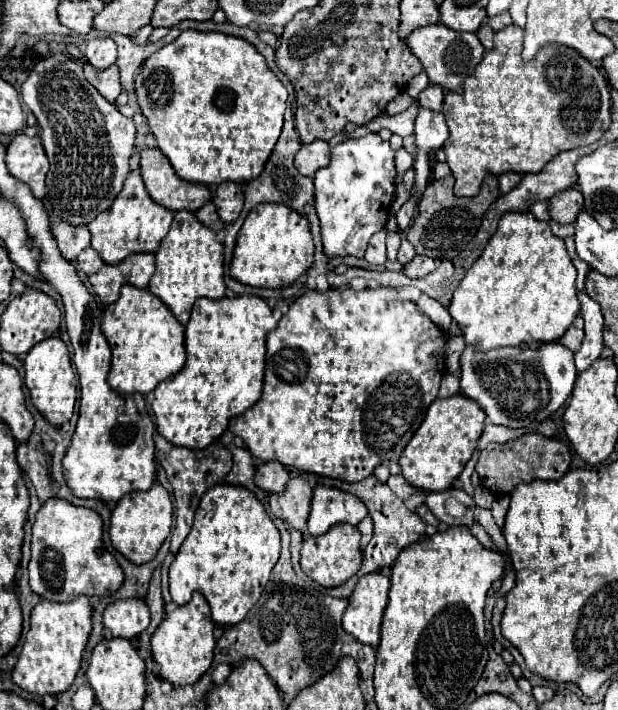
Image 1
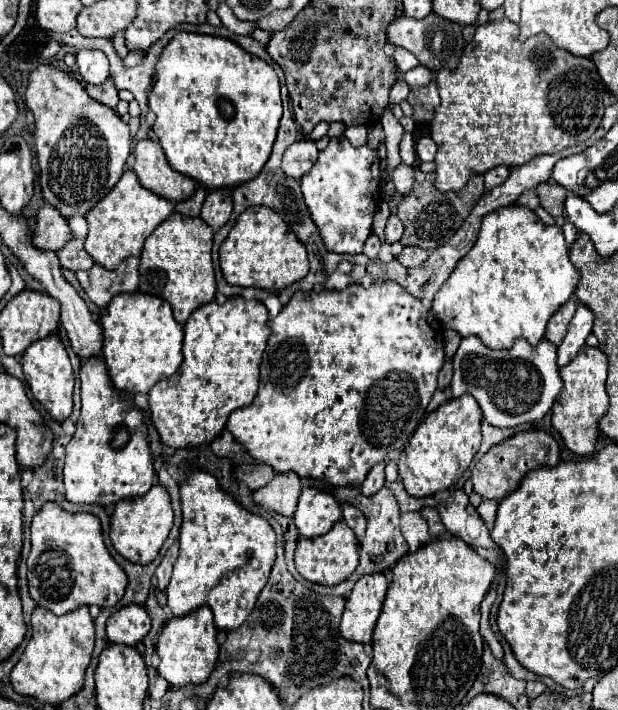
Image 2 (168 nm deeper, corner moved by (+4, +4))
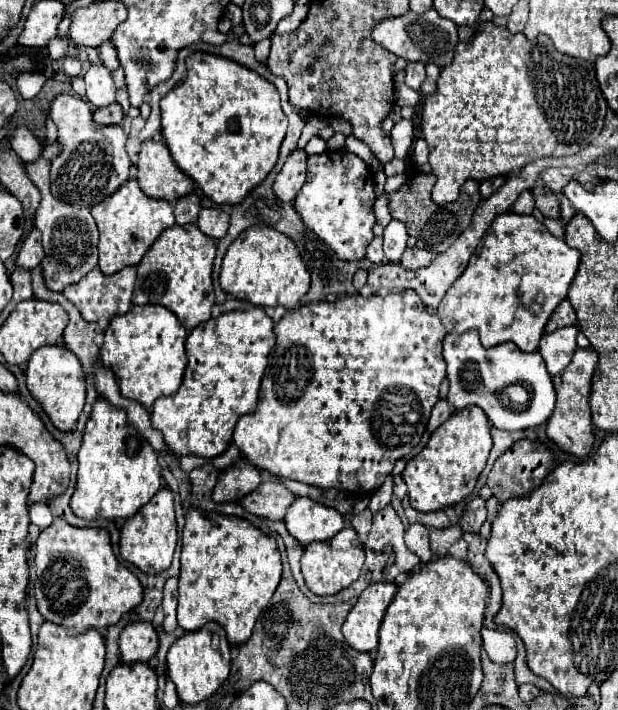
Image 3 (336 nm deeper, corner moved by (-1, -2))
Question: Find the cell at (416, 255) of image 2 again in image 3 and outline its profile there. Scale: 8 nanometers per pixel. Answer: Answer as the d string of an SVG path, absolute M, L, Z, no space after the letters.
M406 248L406 252L402 254L400 266L406 270L418 270L418 268L426 268L430 266L430 262L434 260L434 256L426 250L420 248Z

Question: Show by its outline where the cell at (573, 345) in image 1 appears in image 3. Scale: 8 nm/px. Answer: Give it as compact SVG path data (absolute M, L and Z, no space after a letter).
M562 300L546 324L546 334L552 334L554 330L572 326L572 324L576 324L576 312L574 312L570 300Z

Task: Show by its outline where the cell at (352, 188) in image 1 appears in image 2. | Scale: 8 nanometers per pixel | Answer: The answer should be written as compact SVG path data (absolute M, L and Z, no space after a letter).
M343 136L331 138L313 168L301 178L301 192L325 248L339 254L361 254L371 234L373 214L381 202L377 152L369 146L355 148Z

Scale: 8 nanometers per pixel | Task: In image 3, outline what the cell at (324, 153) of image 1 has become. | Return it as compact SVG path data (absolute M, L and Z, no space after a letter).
M294 150L288 158L284 168L274 180L274 194L282 202L290 202L296 198L298 190L302 188L306 180L306 168L308 168L308 154L304 150Z

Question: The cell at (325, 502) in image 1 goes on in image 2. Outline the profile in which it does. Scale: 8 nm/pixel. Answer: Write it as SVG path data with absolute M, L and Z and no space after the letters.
M303 488L297 510L293 514L295 526L301 536L321 536L331 530L331 526L341 518L341 504L331 494L317 488Z

